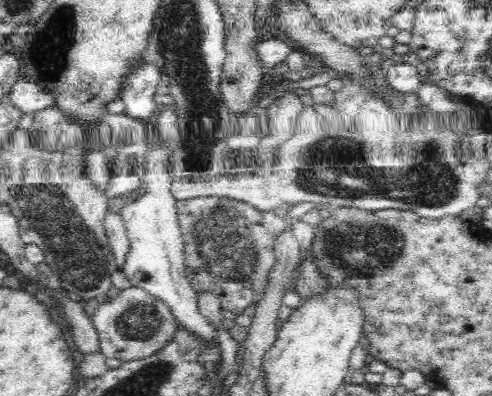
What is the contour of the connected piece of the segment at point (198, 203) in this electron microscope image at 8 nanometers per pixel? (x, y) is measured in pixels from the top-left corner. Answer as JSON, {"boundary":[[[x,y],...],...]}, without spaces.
{"boundary":[[[216,196],[197,197],[175,202],[177,217],[184,241],[185,273],[195,293],[212,292],[220,299],[222,308],[242,314],[246,306],[257,304],[264,296],[268,286],[268,276],[276,265],[275,240],[264,228],[261,213],[249,204],[229,199],[218,199]]]}

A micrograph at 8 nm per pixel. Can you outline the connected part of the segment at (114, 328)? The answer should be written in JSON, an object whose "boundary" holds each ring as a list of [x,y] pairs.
{"boundary":[[[132,285],[100,304],[90,317],[98,331],[100,352],[106,359],[118,358],[122,362],[138,360],[160,350],[172,338],[178,324],[170,307],[163,300]]]}

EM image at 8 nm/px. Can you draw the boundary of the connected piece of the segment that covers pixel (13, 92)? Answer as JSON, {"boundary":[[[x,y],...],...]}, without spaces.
{"boundary":[[[20,77],[10,88],[7,99],[20,115],[34,114],[51,106],[51,94],[42,92],[34,81]]]}

